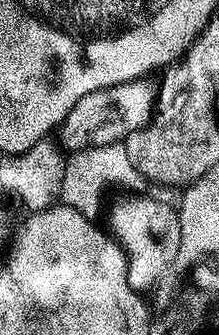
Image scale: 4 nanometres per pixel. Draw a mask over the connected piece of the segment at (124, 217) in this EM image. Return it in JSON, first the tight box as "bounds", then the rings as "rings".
{"bounds":[109,192,181,292],"rings":[[[135,192],[132,198],[119,198],[111,206],[109,230],[127,255],[127,279],[134,290],[146,292],[155,286],[155,275],[177,255],[181,240],[179,215],[174,205],[166,206],[155,198],[146,198],[143,192]]]}

